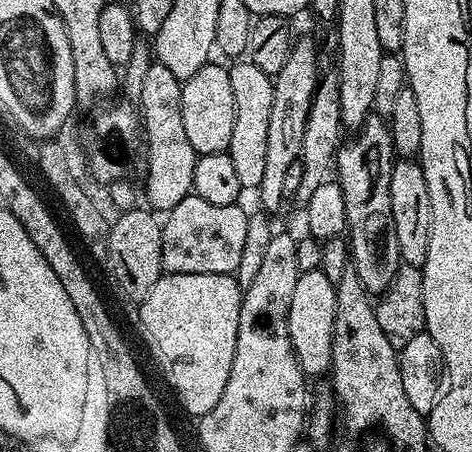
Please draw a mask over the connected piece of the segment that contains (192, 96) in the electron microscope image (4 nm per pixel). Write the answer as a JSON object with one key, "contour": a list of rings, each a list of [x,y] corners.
{"contour":[[[207,62],[183,83],[181,121],[185,121],[185,134],[189,136],[189,145],[193,145],[196,156],[226,151],[229,137],[233,137],[233,85],[229,85],[228,68],[215,62]]]}

